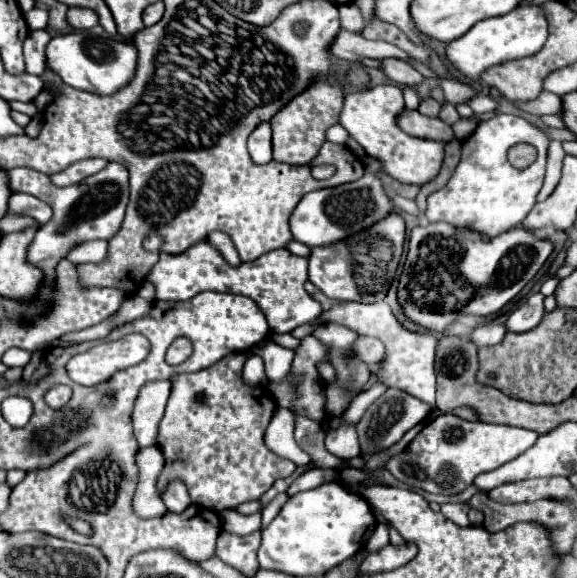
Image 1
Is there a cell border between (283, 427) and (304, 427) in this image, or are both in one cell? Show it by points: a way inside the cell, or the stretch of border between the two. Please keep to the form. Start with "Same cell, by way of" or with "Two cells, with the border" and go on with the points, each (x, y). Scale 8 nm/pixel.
Two cells, with the border (292, 410), (295, 423), (294, 439), (296, 440), (296, 443), (311, 457), (311, 463)

